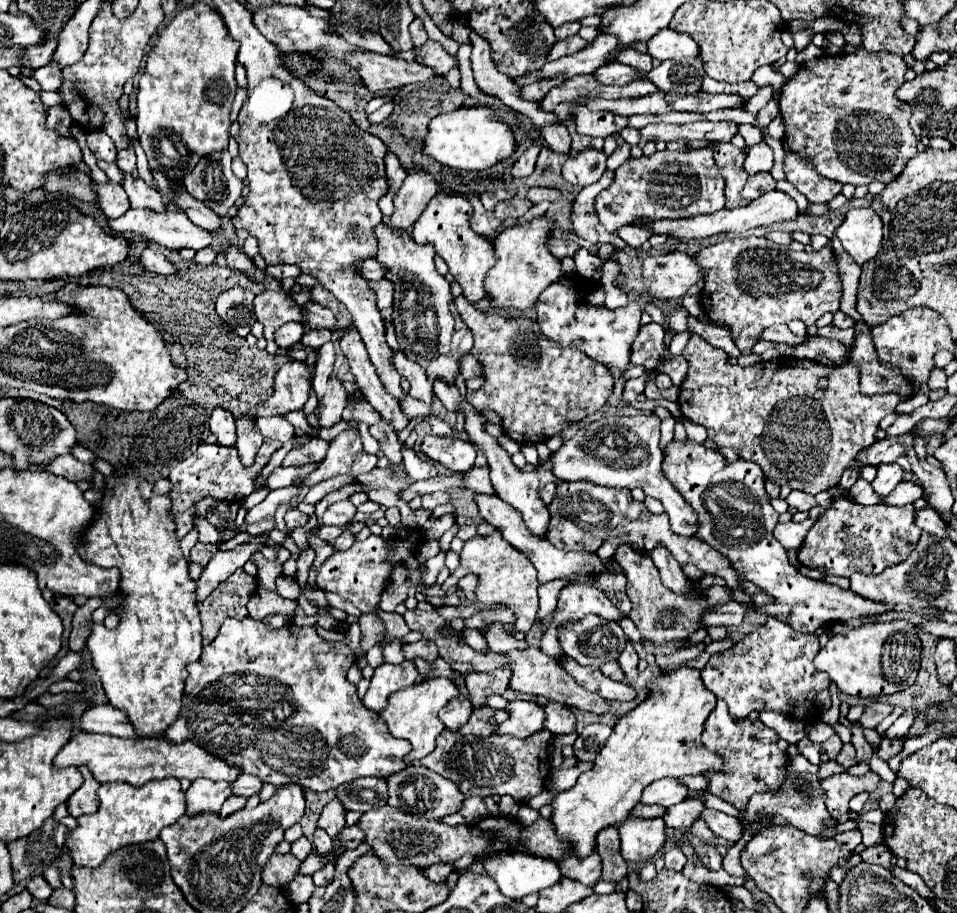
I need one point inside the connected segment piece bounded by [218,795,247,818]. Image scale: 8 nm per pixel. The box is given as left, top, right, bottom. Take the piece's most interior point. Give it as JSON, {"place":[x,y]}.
{"place":[233,803]}

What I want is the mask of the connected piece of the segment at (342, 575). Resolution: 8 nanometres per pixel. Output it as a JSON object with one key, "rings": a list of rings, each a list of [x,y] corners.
{"rings":[[[371,534],[367,540],[355,542],[345,552],[333,552],[323,562],[323,566],[317,574],[317,584],[319,584],[321,590],[335,592],[341,598],[345,598],[347,602],[353,602],[361,612],[377,612],[381,590],[385,588],[385,582],[387,582],[389,576],[391,576],[391,558],[385,552],[383,538]]]}

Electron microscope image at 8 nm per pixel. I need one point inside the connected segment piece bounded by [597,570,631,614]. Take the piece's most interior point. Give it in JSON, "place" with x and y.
{"place":[612,583]}

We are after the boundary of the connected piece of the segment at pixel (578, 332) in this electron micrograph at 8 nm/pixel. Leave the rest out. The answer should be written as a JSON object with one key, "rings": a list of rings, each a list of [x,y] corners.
{"rings":[[[561,278],[559,282],[551,284],[543,296],[539,296],[537,304],[537,322],[541,326],[543,336],[549,340],[555,340],[557,344],[565,348],[577,348],[585,352],[589,358],[605,364],[605,366],[617,366],[621,370],[629,368],[629,354],[631,344],[639,332],[641,326],[641,302],[629,302],[625,308],[607,308],[607,306],[595,306],[585,300],[579,292],[579,284],[575,278]]]}

